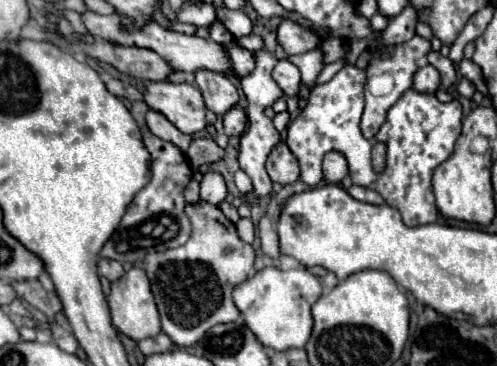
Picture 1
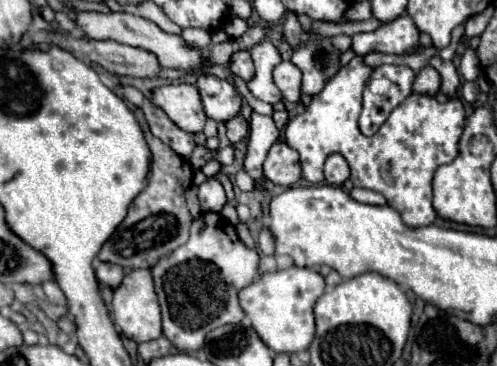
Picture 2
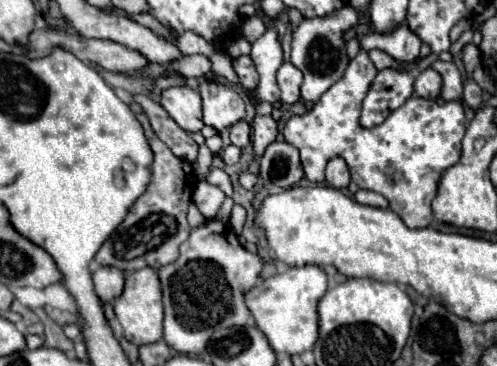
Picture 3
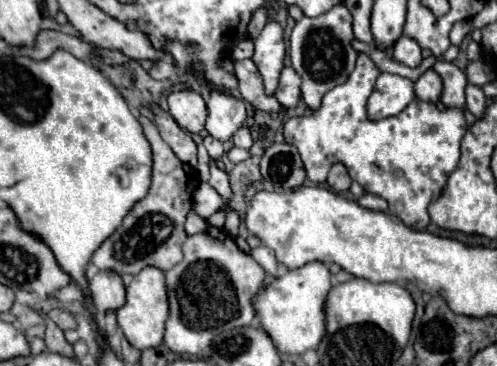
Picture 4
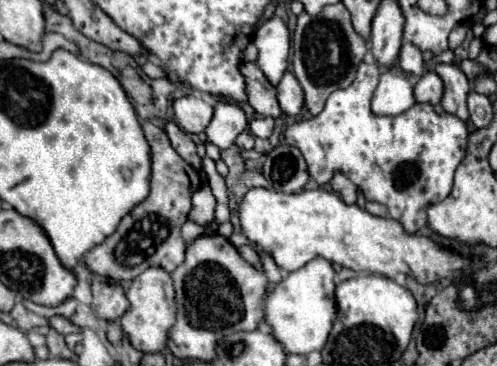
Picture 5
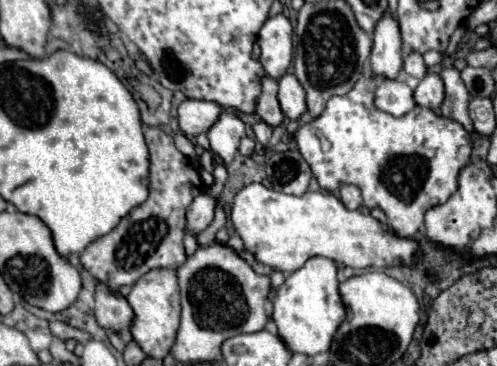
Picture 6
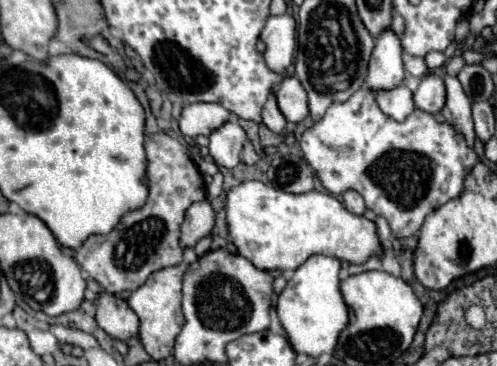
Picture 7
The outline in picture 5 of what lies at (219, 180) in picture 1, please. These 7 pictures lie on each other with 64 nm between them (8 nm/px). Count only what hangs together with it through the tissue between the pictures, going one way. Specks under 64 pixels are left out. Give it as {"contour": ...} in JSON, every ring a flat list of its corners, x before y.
{"contour":[[204,184,200,190,196,190,192,194,192,210,190,210,188,218,206,226,208,222,214,220,214,208,216,208,216,198,210,192,208,184]]}

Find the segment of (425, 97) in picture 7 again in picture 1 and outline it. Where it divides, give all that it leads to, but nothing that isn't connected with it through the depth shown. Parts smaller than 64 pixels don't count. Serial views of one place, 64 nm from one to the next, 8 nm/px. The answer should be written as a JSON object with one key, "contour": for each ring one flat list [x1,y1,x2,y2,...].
{"contour":[[426,64,426,66,418,68,418,72,414,74,412,88,416,88,418,92,430,92,430,94,434,94,440,88,440,74,436,72,434,66]]}

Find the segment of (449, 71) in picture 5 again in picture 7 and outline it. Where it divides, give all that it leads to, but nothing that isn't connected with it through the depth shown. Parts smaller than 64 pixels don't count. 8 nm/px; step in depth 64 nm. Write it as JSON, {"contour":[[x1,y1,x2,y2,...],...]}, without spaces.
{"contour":[[446,74,444,76,444,84,446,84,446,104,442,108,442,116,446,118,446,122,450,122,454,128,458,128,464,138,468,140,468,144,474,144,474,122,472,122,472,112,470,112,470,98,464,94,462,84,458,82,456,76]]}

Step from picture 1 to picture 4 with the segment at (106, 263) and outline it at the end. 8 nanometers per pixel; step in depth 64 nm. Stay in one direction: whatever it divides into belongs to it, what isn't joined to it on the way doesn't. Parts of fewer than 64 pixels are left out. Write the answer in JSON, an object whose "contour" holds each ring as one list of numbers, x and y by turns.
{"contour":[[98,270,90,280,90,292,98,312,116,310,124,304,124,282,112,270]]}

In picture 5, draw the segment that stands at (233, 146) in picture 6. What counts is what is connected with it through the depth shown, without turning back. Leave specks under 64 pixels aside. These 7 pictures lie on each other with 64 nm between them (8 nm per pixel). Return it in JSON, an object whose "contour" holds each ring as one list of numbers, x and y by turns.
{"contour":[[218,100,214,104,214,116,206,128,206,134,212,144,226,150,230,144,234,144,236,136,246,128,248,128,248,120,244,110,238,104]]}

